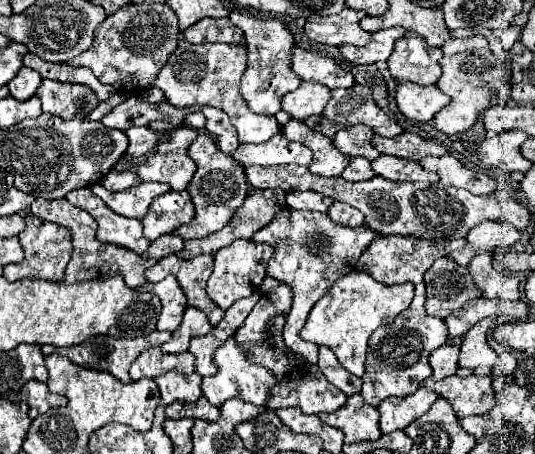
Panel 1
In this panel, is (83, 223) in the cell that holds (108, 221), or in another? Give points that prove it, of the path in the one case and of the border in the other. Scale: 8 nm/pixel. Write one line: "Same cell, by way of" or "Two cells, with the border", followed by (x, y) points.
Two cells, with the border (66, 197), (70, 204), (85, 210), (96, 220), (96, 238), (100, 242), (123, 246), (125, 249), (136, 252), (136, 254), (143, 255)

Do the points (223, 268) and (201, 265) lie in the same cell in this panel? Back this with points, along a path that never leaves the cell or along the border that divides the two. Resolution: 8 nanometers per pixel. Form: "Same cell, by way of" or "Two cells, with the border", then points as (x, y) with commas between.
Two cells, with the border (214, 255), (215, 262), (212, 275), (207, 281), (207, 293), (225, 311)

